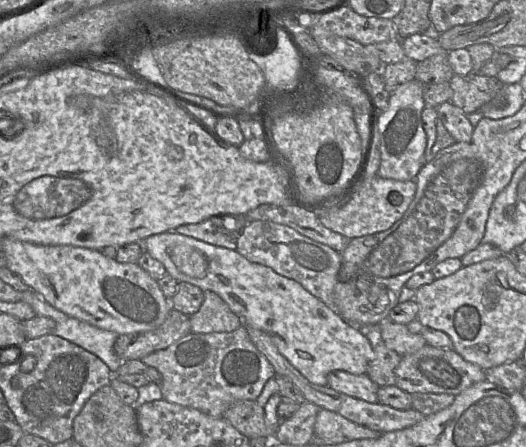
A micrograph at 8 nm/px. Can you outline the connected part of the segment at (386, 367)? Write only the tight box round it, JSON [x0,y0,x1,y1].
[360,324,401,387]

